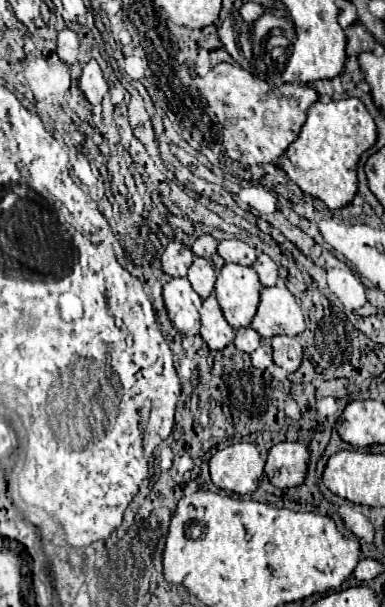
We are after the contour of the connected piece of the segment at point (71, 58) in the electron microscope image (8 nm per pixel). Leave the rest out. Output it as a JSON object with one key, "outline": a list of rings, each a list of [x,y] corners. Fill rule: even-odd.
{"outline":[[[62,29],[58,33],[58,47],[56,47],[58,57],[64,63],[76,63],[78,61],[78,35],[70,29]]]}

